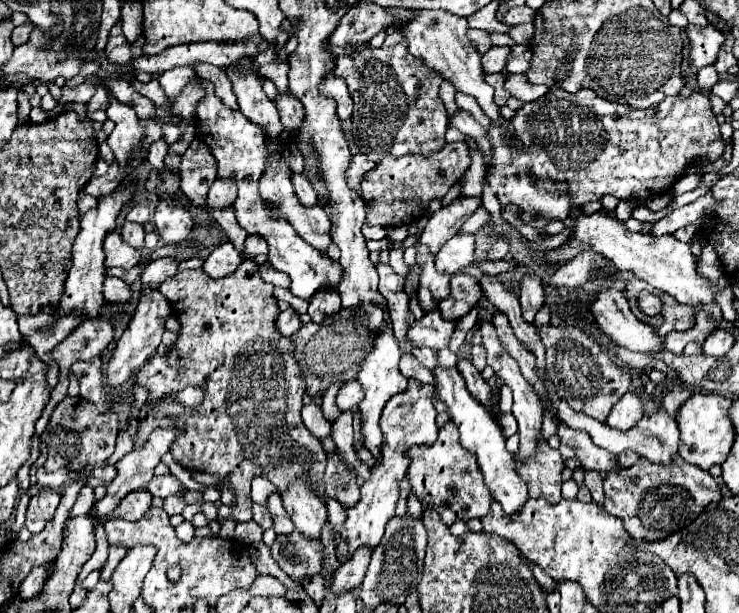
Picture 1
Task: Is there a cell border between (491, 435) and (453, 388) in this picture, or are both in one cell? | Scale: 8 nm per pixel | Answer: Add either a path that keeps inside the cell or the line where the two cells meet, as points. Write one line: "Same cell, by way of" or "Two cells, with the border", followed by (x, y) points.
Same cell, by way of (472, 410)

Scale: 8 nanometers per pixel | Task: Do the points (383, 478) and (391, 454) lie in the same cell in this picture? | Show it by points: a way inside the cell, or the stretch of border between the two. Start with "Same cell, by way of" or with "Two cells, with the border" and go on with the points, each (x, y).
Same cell, by way of (396, 468)

